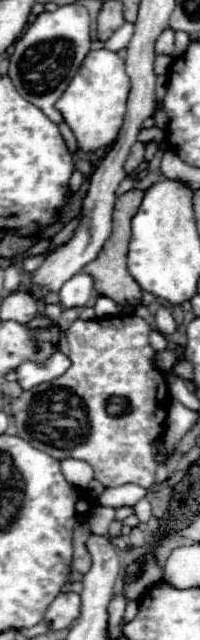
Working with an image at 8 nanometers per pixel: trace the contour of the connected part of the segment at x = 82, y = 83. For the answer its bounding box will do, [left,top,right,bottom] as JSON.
[56,48,131,152]

